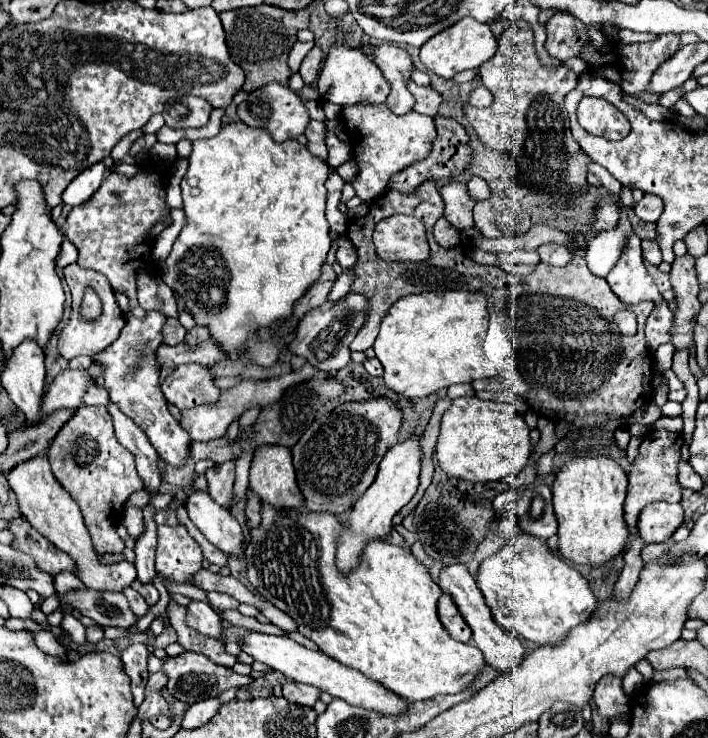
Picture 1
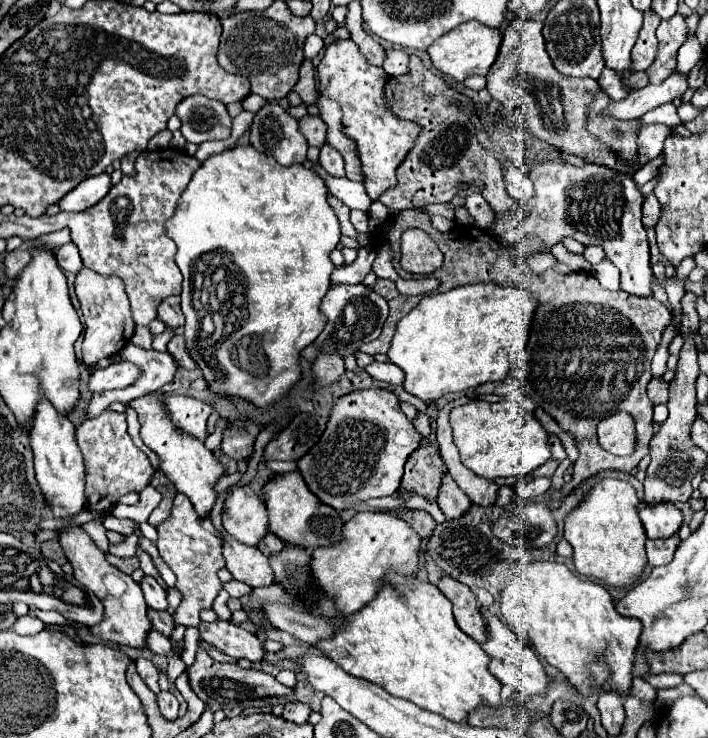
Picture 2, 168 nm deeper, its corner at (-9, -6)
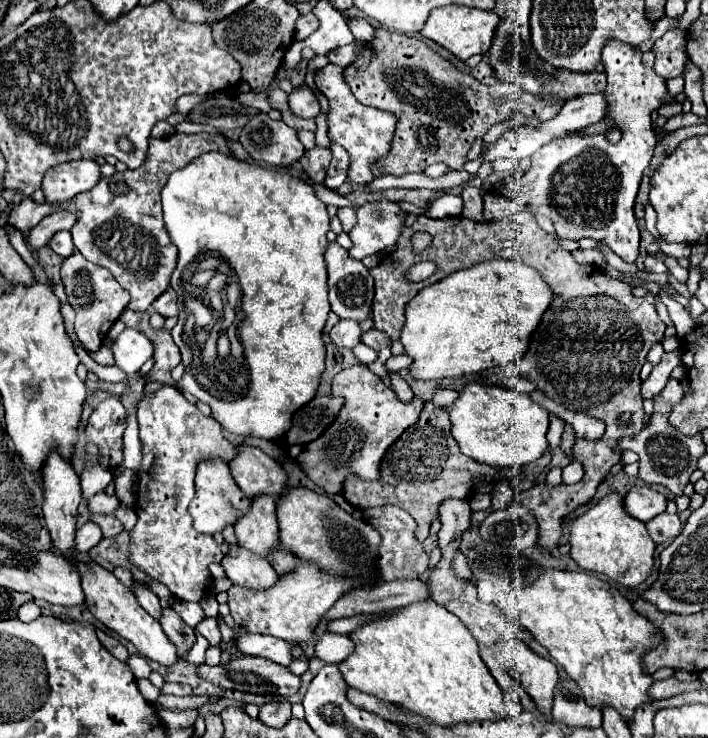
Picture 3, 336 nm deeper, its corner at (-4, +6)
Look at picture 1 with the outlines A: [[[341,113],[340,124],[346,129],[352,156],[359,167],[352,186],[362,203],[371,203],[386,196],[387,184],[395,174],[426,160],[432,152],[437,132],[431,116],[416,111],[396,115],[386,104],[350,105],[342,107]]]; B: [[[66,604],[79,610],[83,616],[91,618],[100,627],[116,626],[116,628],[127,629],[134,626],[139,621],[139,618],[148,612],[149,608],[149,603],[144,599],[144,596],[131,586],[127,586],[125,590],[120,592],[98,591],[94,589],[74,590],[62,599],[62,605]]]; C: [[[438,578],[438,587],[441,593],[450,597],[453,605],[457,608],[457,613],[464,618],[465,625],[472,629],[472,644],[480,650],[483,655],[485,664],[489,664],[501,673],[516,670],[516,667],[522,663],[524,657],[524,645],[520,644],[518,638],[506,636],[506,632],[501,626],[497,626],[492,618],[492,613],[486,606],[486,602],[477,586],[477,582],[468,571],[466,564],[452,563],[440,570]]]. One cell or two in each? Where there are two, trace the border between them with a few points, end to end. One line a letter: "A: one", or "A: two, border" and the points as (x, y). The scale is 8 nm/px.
A: one
B: two, border (123, 591), (123, 595), (127, 599), (130, 608), (139, 617)
C: one

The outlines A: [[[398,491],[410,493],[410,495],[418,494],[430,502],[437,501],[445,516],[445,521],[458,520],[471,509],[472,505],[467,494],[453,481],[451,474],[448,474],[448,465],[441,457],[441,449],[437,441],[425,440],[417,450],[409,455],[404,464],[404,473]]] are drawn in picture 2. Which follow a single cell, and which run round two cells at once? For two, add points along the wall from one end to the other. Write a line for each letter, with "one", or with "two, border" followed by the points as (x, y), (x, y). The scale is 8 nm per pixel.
A: two, border (447, 473), (441, 478), (437, 500)

